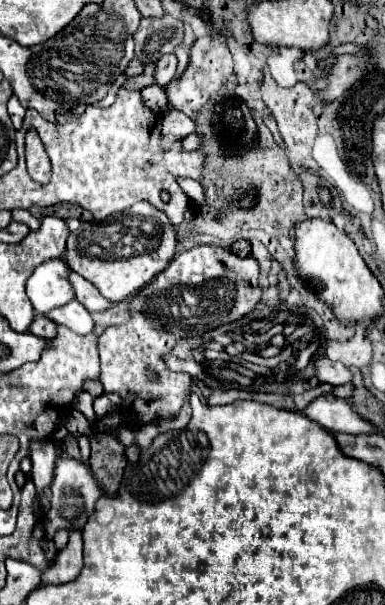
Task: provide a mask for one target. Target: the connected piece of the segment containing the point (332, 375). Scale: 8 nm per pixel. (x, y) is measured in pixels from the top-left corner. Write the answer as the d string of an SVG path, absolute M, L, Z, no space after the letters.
M322 357L320 361L316 361L316 377L320 379L320 383L342 385L342 383L352 383L354 375L342 361L332 363L328 357Z

